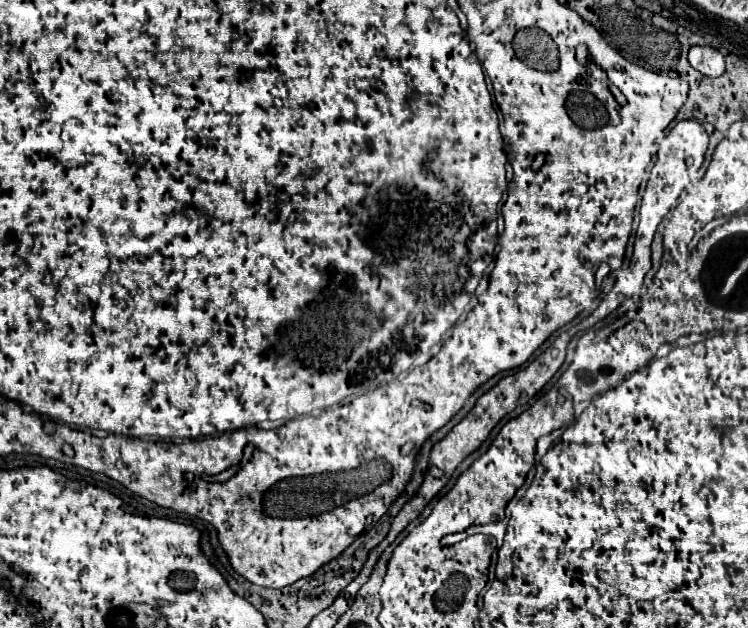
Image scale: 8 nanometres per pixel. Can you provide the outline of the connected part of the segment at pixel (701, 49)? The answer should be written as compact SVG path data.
M692 46L688 50L688 62L694 70L704 76L722 76L726 72L726 62L720 50L710 46Z

